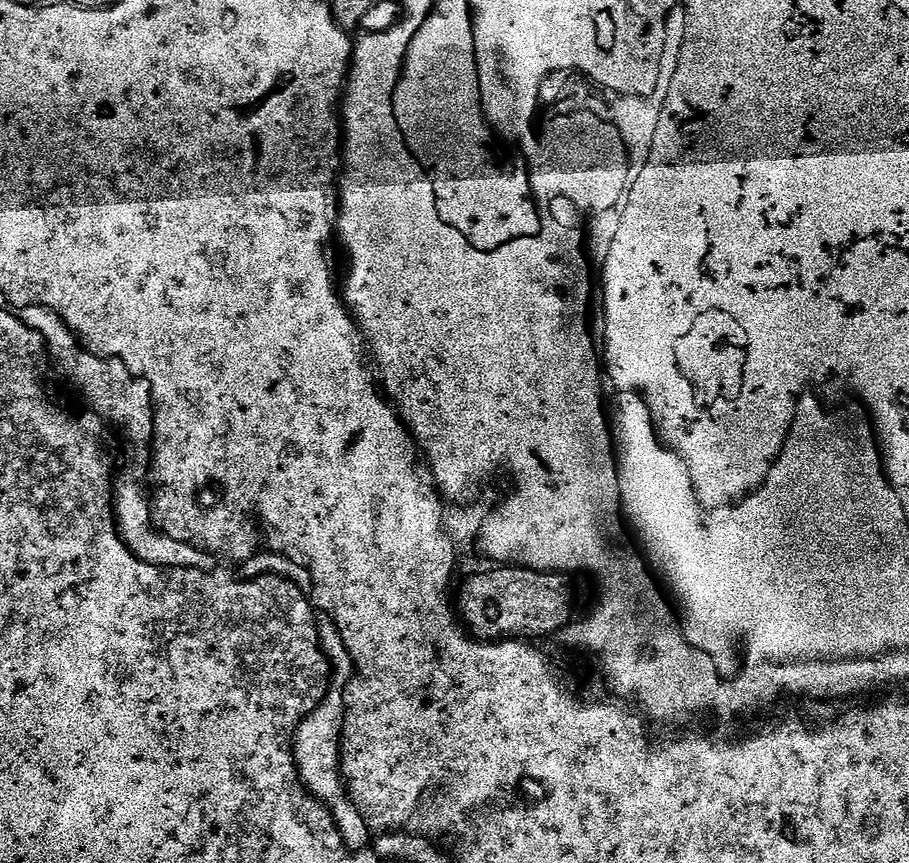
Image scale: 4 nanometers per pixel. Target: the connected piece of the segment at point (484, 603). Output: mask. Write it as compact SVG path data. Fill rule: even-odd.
M520 565L493 569L470 577L460 590L460 600L458 596L463 623L475 639L536 638L532 636L559 633L571 623L572 586L565 573L534 571Z

